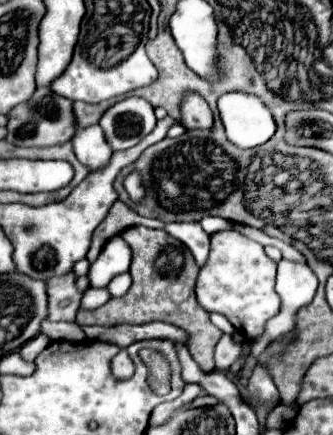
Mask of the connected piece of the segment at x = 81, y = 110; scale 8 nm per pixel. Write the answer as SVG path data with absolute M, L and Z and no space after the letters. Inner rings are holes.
M75 102L73 104L73 114L75 114L75 120L77 120L77 130L85 128L89 124L97 124L99 122L99 104Z

